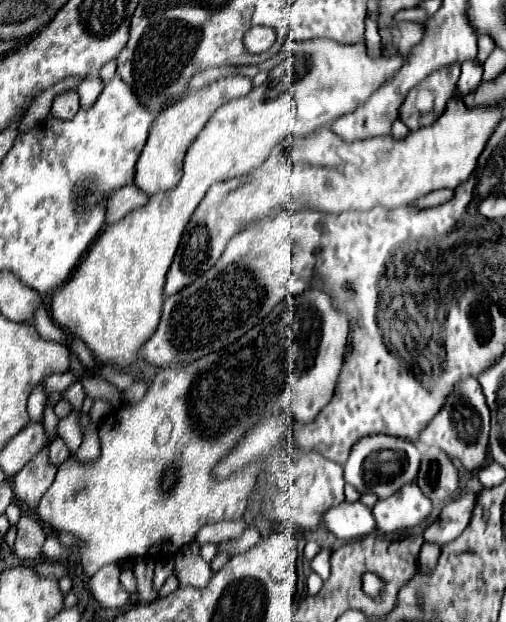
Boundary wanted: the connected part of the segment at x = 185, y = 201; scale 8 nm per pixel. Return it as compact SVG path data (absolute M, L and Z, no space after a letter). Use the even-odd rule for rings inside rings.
M314 39L304 43L304 49L292 57L296 57L296 69L300 73L292 77L274 77L274 81L270 81L270 87L266 87L266 93L248 93L222 105L200 131L196 141L190 145L184 157L184 173L180 183L172 191L152 195L144 207L134 209L122 221L102 229L102 233L96 237L96 241L90 245L88 253L80 261L78 269L72 273L72 277L54 291L54 321L62 325L66 333L82 339L88 345L88 349L92 349L98 361L130 365L142 343L156 331L164 301L162 287L168 267L178 249L180 235L184 233L184 227L188 225L192 213L196 211L198 203L204 199L212 183L248 175L252 169L258 169L268 159L272 147L290 135L306 137L316 129L330 127L338 117L352 113L356 107L360 107L384 79L388 79L402 67L402 57L398 55L380 55L378 59L370 59L366 55L364 41L358 45L342 45L330 39Z

